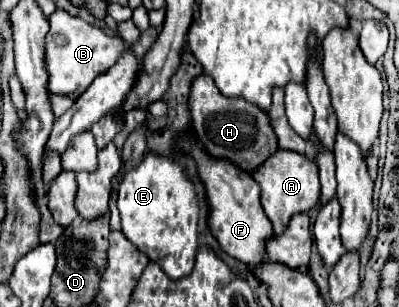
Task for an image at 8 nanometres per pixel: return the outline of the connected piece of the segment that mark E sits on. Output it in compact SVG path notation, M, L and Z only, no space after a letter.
M145 152L143 160L125 174L119 186L117 206L121 212L123 234L153 262L157 262L169 278L179 280L191 274L199 248L199 204L197 188L187 176L185 166L181 166L175 158Z

